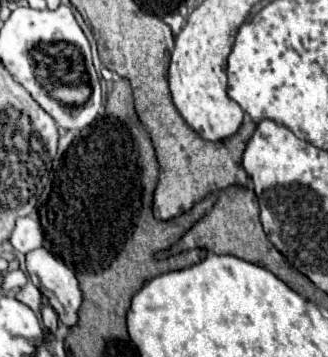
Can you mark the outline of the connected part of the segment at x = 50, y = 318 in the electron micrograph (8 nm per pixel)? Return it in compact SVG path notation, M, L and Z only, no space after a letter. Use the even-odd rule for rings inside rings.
M43 299L43 305L45 305L43 311L41 311L41 313L43 313L43 317L41 317L41 319L43 319L43 325L45 325L45 329L47 329L51 335L55 335L55 333L57 333L57 313L55 313L55 309L53 309L51 305L47 305L45 299Z

